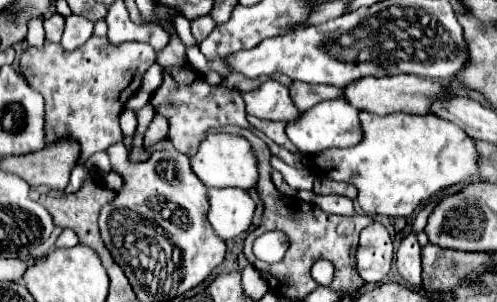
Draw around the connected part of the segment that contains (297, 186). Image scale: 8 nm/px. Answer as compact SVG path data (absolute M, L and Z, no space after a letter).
M274 156L270 158L270 166L278 172L282 172L284 180L294 188L294 190L312 190L312 184L314 184L314 172L310 168L304 168L304 170L296 170L296 168L290 168L288 164L284 164L282 160L274 160Z

